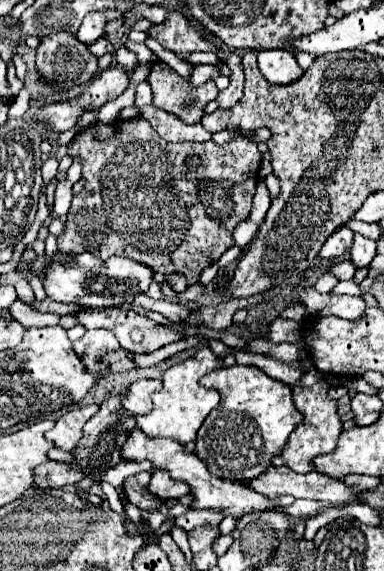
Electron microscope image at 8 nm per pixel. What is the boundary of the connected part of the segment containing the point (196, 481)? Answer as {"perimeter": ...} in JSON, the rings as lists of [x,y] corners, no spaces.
{"perimeter":[[[138,427],[130,433],[128,441],[122,447],[122,457],[126,459],[150,459],[158,469],[164,469],[172,475],[172,479],[178,481],[186,481],[192,487],[192,495],[196,499],[196,503],[192,505],[194,509],[224,509],[228,515],[232,515],[234,519],[240,519],[246,513],[264,511],[264,509],[274,509],[278,503],[270,501],[268,497],[252,491],[250,487],[244,487],[244,483],[232,483],[220,477],[214,477],[208,473],[208,469],[204,467],[204,463],[194,455],[194,453],[186,453],[184,445],[172,441],[172,439],[148,439]]]}

